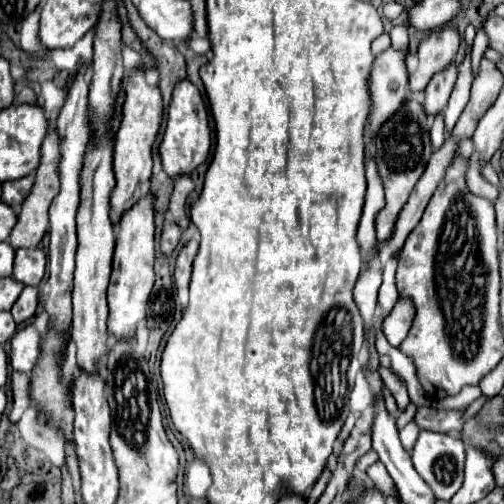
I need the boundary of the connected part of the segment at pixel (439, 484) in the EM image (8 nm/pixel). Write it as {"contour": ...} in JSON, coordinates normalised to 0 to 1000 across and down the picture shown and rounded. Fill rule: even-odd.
{"contour":[[[835,853],[823,889],[819,889],[819,925],[831,944],[851,960],[859,980],[875,992],[895,992],[919,956],[919,917],[923,917],[923,881],[911,869],[891,861]]]}

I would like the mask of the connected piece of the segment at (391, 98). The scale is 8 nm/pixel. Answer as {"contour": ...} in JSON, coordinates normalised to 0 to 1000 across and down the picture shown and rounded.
{"contour":[[[772,95],[748,111],[736,143],[736,163],[732,163],[736,175],[732,242],[740,266],[804,202],[808,194],[804,171],[808,171],[804,103],[788,103]]]}

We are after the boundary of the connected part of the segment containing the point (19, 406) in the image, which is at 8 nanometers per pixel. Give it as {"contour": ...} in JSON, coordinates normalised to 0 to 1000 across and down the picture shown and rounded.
{"contour":[[[26,738],[22,746],[26,758],[26,810],[22,810],[22,837],[34,837],[42,829],[42,821],[58,810],[58,746],[46,738]]]}

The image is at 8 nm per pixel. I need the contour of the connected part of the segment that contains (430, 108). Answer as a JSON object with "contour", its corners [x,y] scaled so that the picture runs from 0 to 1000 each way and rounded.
{"contour":[[[895,123],[895,131],[887,131],[871,147],[863,147],[863,155],[855,155],[855,163],[843,175],[843,206],[839,206],[847,226],[871,226],[887,210],[887,194],[899,179],[903,155],[907,155],[903,123]]]}

